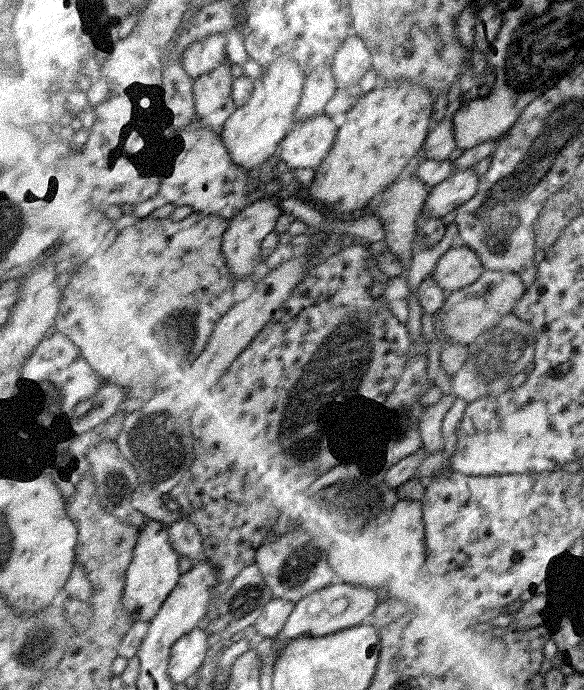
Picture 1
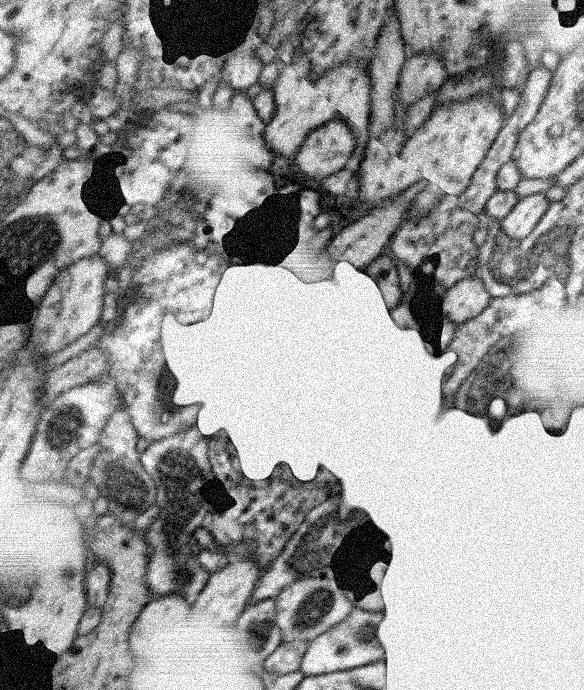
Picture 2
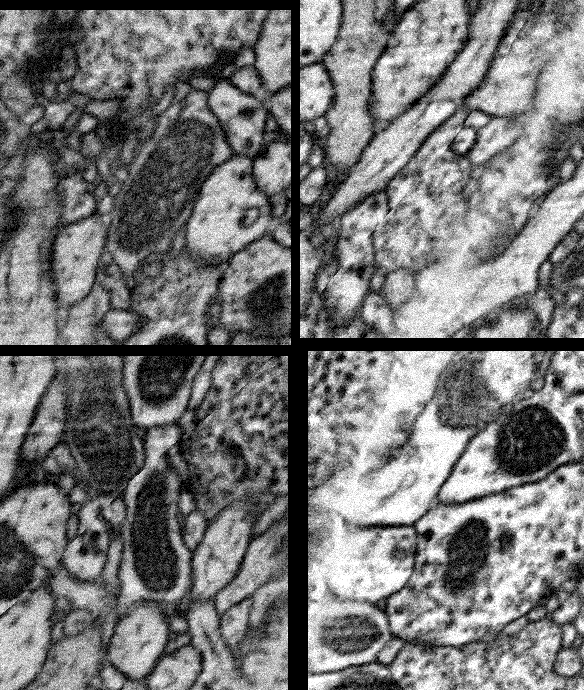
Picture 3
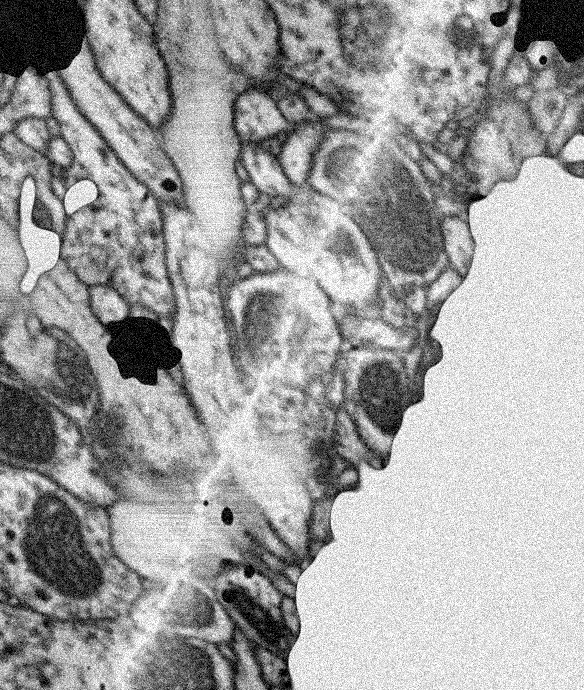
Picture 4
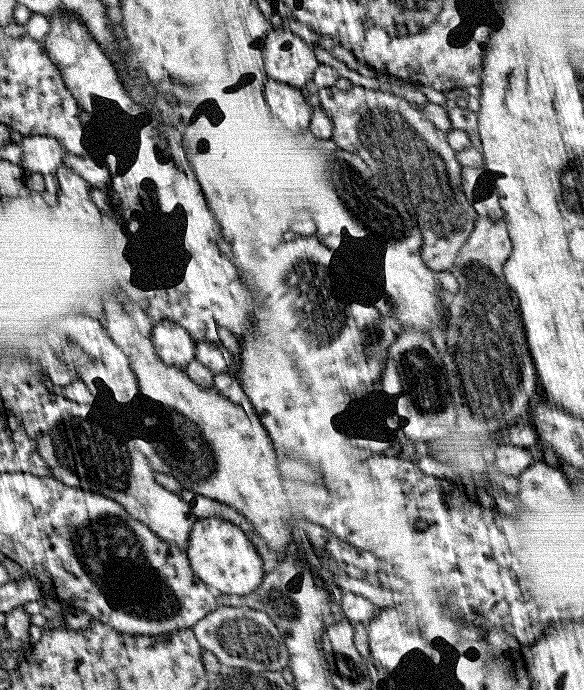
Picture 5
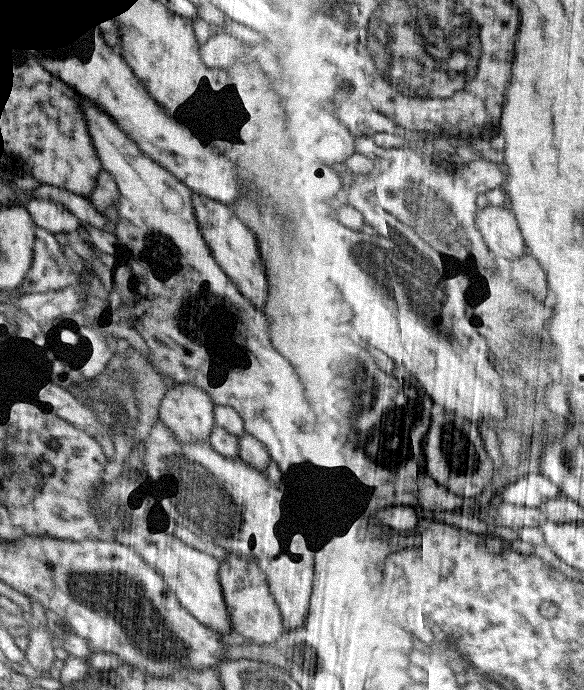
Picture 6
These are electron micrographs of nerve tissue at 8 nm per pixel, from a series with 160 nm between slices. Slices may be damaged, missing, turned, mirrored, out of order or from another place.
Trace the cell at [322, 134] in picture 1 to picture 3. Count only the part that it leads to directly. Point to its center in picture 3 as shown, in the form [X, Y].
[306, 92]

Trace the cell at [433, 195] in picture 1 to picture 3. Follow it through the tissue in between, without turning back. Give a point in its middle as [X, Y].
[497, 135]

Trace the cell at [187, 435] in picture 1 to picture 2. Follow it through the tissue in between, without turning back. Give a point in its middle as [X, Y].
[184, 481]

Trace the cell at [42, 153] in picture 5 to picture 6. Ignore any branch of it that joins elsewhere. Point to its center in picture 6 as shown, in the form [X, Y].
[58, 219]

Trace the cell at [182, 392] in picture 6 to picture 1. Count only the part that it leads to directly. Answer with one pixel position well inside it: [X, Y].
[459, 267]

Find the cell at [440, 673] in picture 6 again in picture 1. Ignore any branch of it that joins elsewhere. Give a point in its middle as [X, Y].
[187, 654]

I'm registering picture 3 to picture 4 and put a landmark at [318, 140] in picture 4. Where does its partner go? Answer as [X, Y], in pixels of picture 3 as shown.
[233, 115]

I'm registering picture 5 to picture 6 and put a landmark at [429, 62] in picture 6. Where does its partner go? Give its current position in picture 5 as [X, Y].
[398, 4]

